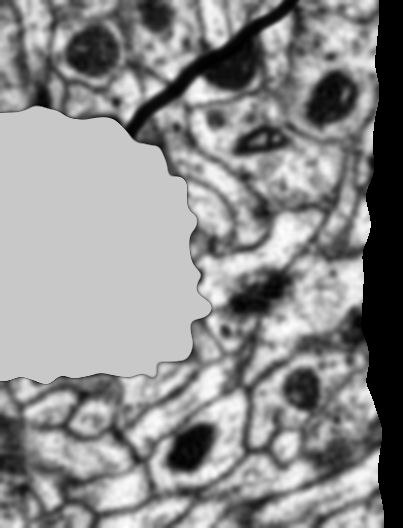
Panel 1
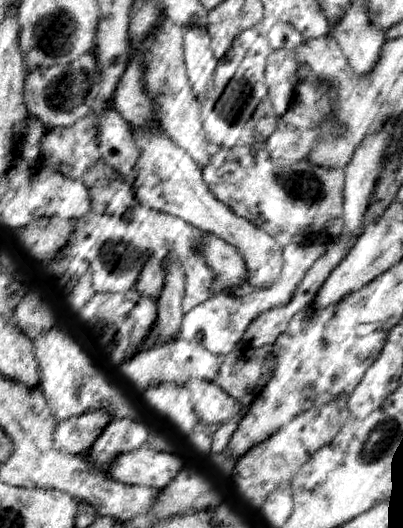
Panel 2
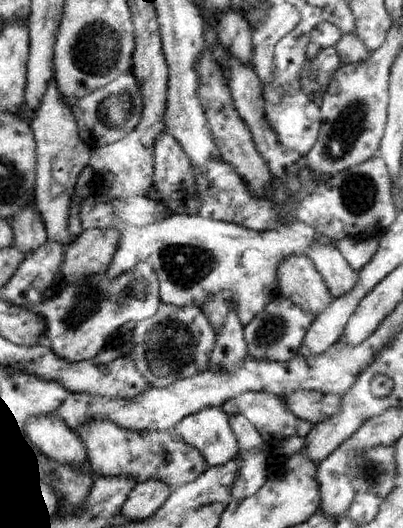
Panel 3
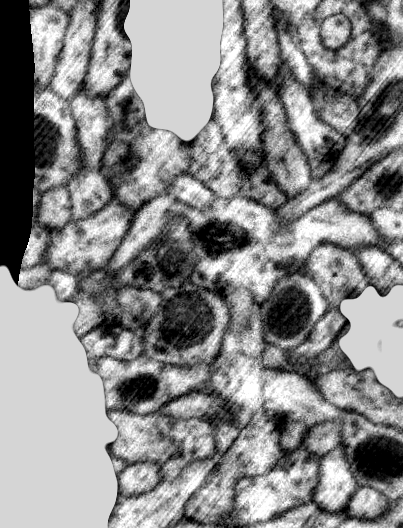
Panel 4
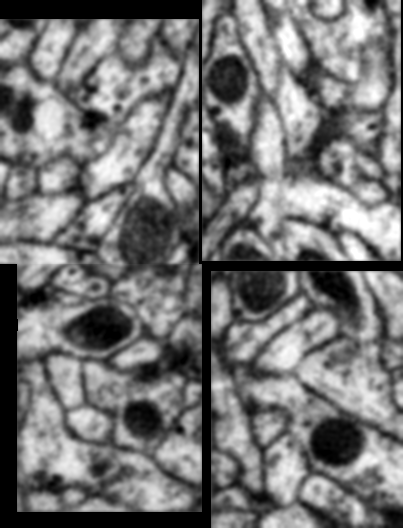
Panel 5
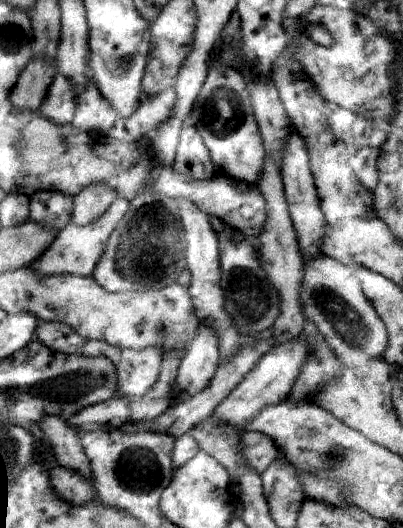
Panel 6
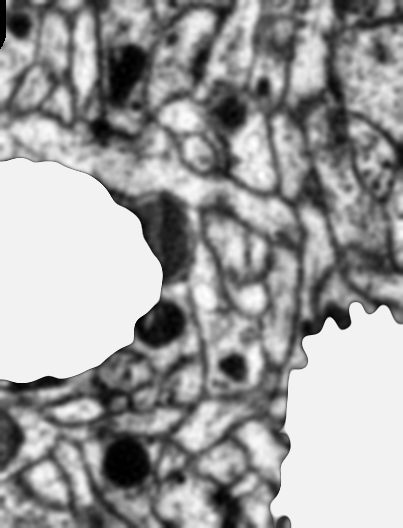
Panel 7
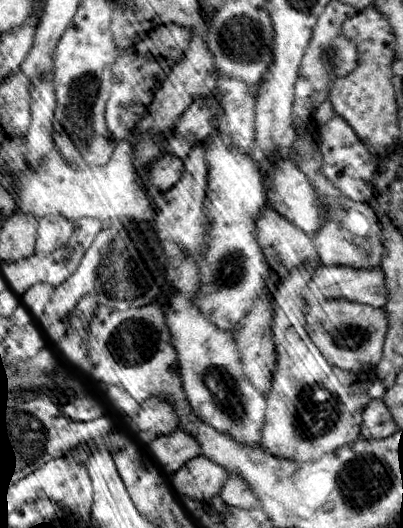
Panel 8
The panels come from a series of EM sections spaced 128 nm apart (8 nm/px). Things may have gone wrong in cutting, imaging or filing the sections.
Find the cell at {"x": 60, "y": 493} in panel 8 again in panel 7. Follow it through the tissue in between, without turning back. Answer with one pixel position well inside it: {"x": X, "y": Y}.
{"x": 45, "y": 479}

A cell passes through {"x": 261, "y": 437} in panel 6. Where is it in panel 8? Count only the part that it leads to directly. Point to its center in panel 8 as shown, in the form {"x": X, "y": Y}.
{"x": 203, "y": 479}

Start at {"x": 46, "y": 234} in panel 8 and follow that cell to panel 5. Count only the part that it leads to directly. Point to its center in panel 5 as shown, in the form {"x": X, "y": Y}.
{"x": 120, "y": 166}

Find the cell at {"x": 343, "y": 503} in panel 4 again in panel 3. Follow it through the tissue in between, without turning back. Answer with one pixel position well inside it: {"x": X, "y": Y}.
{"x": 338, "y": 493}

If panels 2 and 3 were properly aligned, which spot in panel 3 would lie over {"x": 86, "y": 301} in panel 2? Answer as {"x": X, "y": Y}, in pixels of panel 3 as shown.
{"x": 154, "y": 304}

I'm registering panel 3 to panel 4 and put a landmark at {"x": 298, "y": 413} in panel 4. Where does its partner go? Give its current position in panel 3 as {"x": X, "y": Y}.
{"x": 290, "y": 433}

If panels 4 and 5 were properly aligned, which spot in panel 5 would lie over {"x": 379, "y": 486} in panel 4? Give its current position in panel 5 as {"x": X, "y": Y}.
{"x": 333, "y": 467}

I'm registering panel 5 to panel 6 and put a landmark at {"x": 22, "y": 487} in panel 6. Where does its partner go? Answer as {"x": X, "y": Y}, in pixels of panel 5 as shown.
{"x": 29, "y": 432}

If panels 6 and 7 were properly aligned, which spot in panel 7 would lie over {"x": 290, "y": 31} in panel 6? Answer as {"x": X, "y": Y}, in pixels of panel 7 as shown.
{"x": 298, "y": 31}

